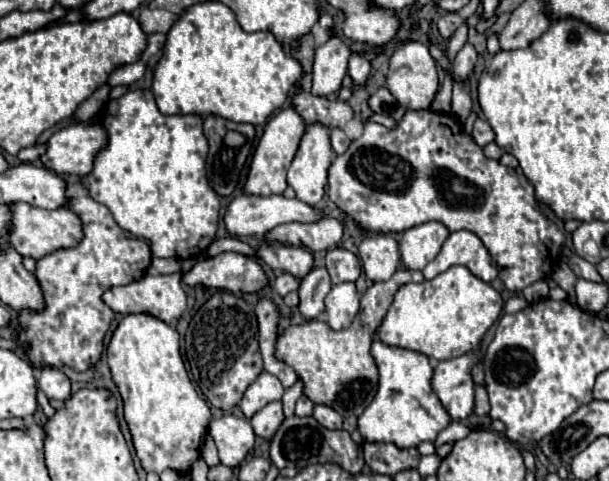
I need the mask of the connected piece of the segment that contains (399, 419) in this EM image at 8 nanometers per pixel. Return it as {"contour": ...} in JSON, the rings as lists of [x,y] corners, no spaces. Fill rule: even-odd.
{"contour":[[[377,334],[373,336],[371,354],[379,368],[379,390],[373,402],[359,416],[361,436],[367,442],[393,442],[399,448],[435,442],[437,434],[449,426],[451,418],[431,390],[433,368],[429,366],[427,356],[415,350],[387,346]]]}

